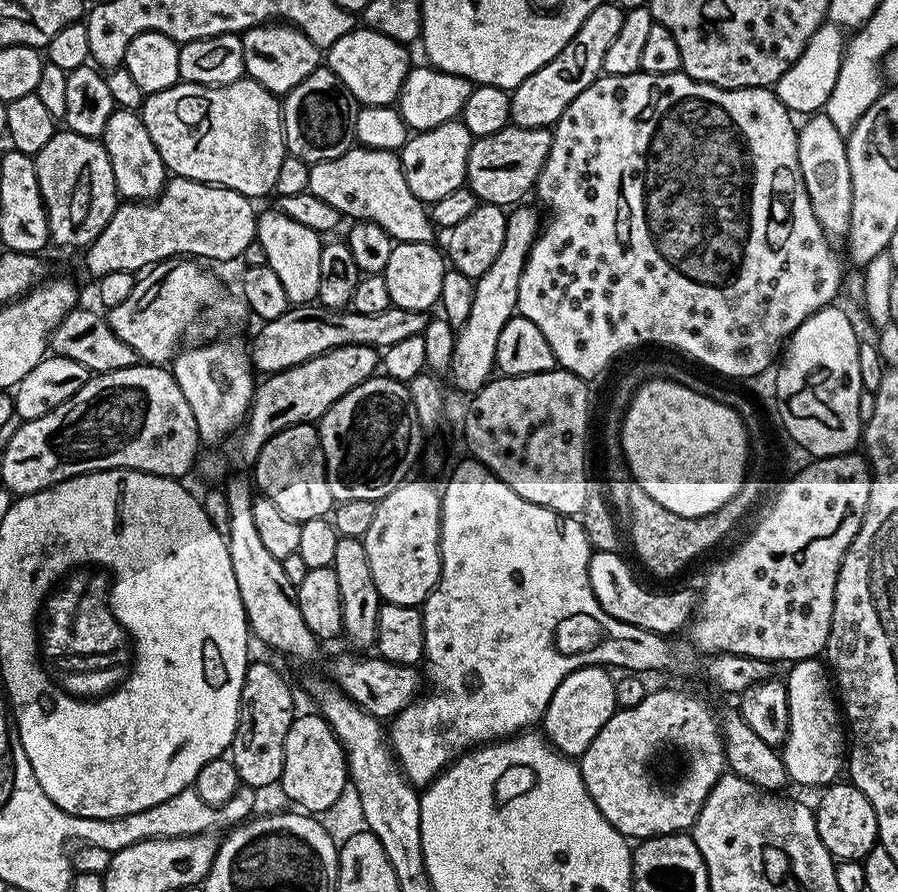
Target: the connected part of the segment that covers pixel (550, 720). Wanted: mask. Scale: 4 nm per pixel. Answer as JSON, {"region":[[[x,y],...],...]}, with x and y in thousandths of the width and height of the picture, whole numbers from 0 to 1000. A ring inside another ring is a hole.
{"region":[[[673,747],[645,749],[626,760],[621,774],[617,774],[610,795],[606,798],[604,824],[627,848],[645,850],[657,836],[657,832],[666,827],[666,818],[679,809],[687,796],[686,762],[683,754]]]}

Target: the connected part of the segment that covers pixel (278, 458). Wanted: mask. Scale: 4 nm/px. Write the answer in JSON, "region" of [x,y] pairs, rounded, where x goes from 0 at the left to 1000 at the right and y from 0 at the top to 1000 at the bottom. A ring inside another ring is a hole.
{"region":[[[351,474],[325,475],[318,482],[305,487],[292,500],[283,517],[285,524],[284,546],[288,555],[295,556],[310,567],[318,581],[339,587],[355,578],[364,580],[372,568],[367,554],[367,540],[363,536],[361,506],[356,499],[356,487]]]}

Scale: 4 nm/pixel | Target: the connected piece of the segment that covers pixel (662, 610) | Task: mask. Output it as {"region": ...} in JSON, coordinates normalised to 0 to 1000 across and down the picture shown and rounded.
{"region":[[[689,618],[663,619],[657,626],[657,657],[661,661],[661,670],[684,693],[688,693],[694,700],[705,700],[712,704],[718,704],[725,709],[736,711],[753,711],[769,696],[773,689],[773,668],[766,664],[725,664],[716,659],[704,647],[697,629],[690,624]]]}

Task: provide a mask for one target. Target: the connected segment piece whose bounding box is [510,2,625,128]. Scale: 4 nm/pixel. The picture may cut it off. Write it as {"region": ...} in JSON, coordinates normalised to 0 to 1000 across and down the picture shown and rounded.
{"region":[[[669,2],[620,63],[587,85],[576,99],[569,100],[568,128],[573,142],[610,143],[618,140],[626,123],[630,123],[630,119],[635,119],[635,114],[639,114],[639,110],[644,110],[644,105],[671,82],[675,56],[679,56],[679,47],[684,47],[688,34],[693,34],[695,15],[696,10],[689,3]]]}

